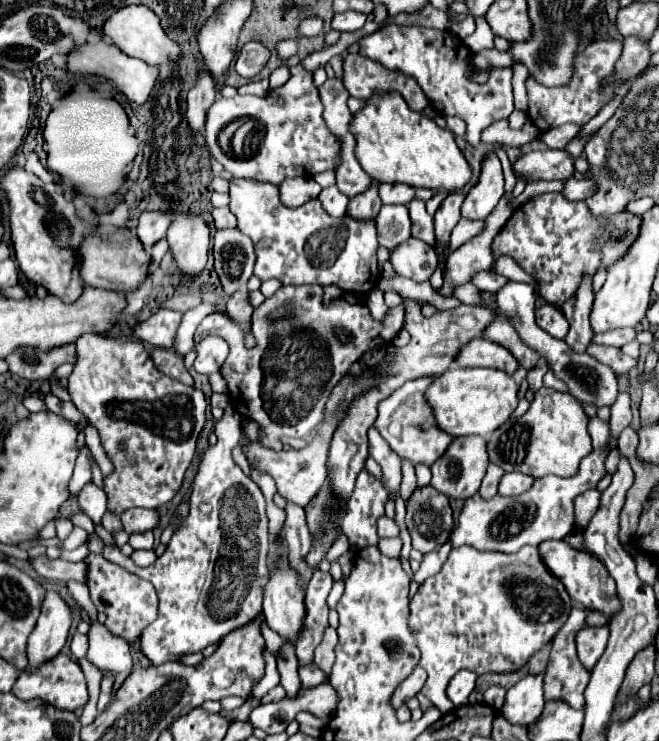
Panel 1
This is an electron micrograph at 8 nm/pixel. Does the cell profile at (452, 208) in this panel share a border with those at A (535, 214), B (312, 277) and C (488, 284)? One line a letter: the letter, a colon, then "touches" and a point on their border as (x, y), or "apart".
A: apart
B: apart
C: apart

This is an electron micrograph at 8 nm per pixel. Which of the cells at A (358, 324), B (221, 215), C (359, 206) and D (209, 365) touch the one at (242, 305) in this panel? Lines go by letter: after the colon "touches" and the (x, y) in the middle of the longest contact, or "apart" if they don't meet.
A: touches (234, 319)
B: apart
C: apart
D: apart

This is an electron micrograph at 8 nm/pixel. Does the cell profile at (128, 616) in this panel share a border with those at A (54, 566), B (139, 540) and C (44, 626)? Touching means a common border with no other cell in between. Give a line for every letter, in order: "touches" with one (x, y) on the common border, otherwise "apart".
A: touches (85, 571)
B: apart
C: apart

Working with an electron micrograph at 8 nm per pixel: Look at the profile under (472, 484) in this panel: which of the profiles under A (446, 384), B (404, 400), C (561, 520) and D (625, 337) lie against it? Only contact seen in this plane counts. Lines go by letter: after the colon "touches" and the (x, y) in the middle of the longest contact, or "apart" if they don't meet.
A: touches (470, 435)
B: touches (444, 452)
C: touches (470, 496)
D: apart

